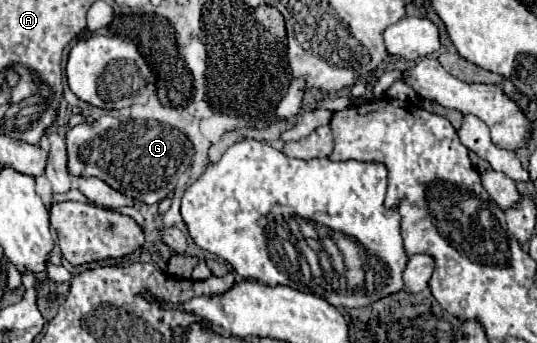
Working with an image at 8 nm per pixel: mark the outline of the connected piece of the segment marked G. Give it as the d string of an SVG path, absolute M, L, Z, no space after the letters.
M100 116L92 124L70 128L66 148L70 176L96 176L118 192L146 204L158 204L170 196L186 164L186 136L156 120L122 122L114 116Z

